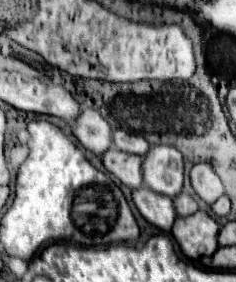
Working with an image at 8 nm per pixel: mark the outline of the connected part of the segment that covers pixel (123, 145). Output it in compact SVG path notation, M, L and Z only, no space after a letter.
M122 129L112 133L112 141L114 141L116 149L126 151L126 153L134 153L134 155L146 155L146 149L150 149L146 139L142 139L140 135L130 135Z

